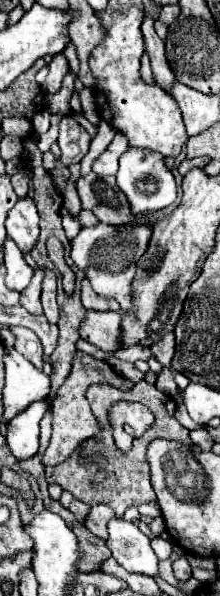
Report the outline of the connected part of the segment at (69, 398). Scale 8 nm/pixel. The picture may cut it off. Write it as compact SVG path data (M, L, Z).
M78 352L68 378L58 388L58 392L52 400L52 438L50 438L48 448L42 452L42 464L44 466L54 466L54 464L64 462L70 456L70 452L74 452L74 448L78 448L84 440L88 440L92 436L98 436L102 432L100 422L92 414L90 404L86 400L86 388L96 384L96 382L108 382L108 384L112 384L116 388L122 388L122 390L128 390L132 386L132 382L124 380L120 374L116 374L114 368L108 362L96 360L96 358L92 358L84 352Z

